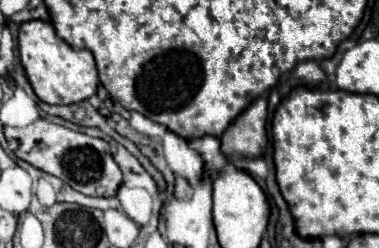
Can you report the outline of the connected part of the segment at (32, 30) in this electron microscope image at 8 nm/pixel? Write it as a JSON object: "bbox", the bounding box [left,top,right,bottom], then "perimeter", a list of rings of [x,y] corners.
{"bbox":[18,21,98,105],"perimeter":[[[26,21],[20,25],[18,33],[20,61],[26,69],[28,81],[34,87],[34,93],[48,105],[68,105],[86,101],[96,93],[98,71],[94,57],[88,49],[72,49],[64,39],[60,39],[46,21]]]}

